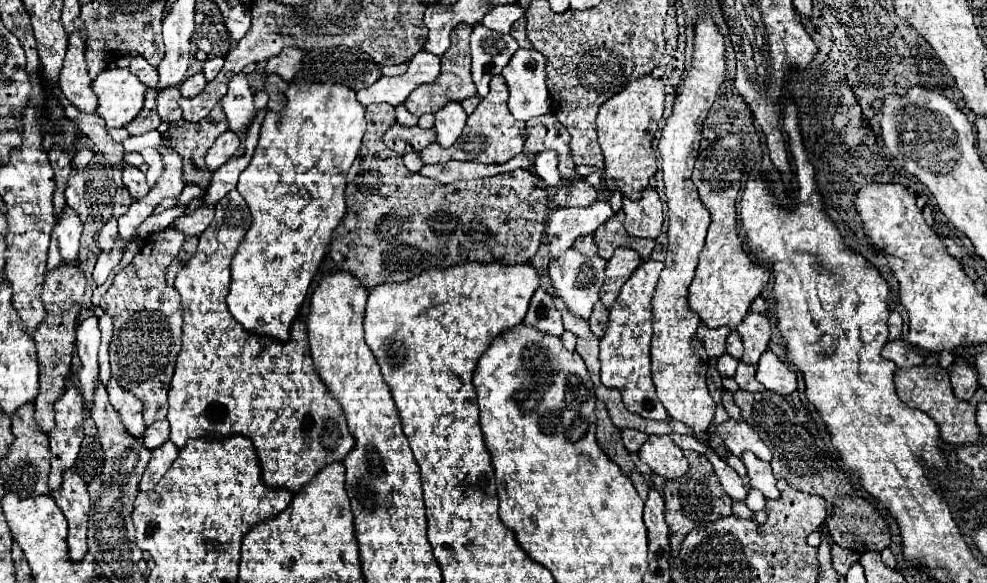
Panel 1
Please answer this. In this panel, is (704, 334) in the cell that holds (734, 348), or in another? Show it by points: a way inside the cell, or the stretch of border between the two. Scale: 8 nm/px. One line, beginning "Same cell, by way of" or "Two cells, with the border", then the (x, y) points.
Two cells, with the border (726, 352), (726, 340), (729, 336), (729, 333), (731, 333), (732, 330)

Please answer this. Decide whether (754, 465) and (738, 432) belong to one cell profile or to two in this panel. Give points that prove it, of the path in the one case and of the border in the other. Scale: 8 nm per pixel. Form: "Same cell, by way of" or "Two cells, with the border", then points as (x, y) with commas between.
Two cells, with the border (741, 458), (742, 454), (746, 450), (749, 450), (752, 451), (759, 459), (762, 459), (766, 462), (770, 462)

